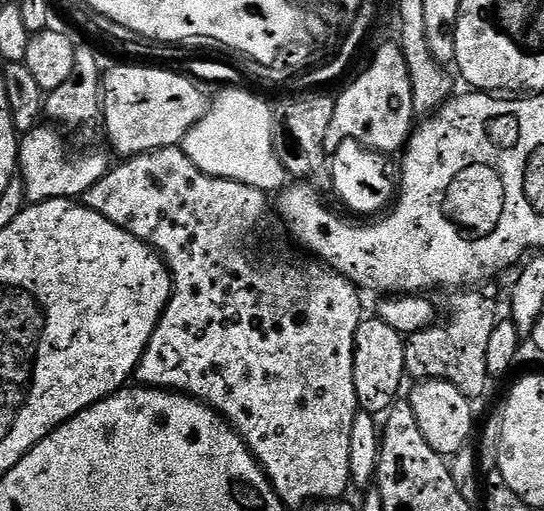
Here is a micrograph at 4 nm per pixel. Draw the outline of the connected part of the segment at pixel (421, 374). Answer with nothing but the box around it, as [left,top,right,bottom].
[406,288,496,400]

